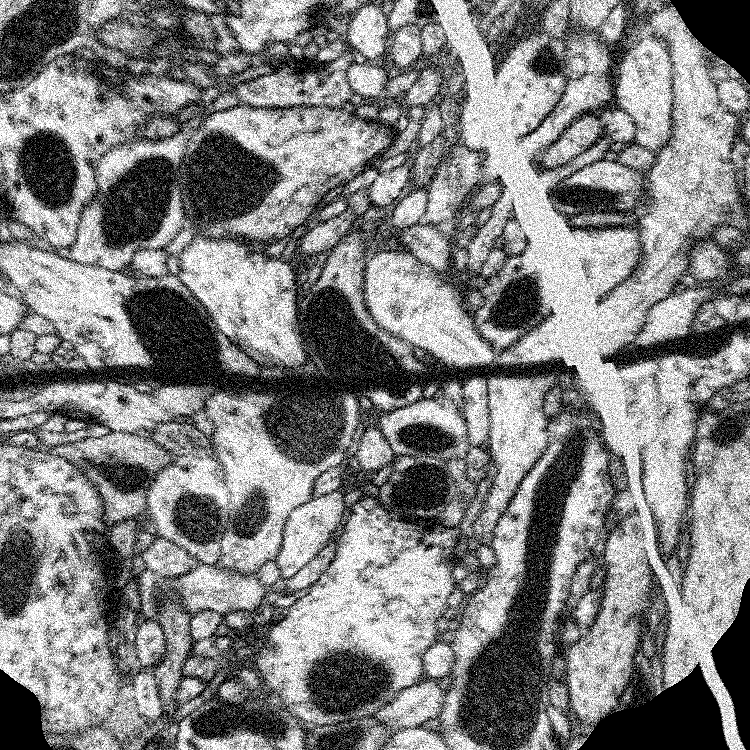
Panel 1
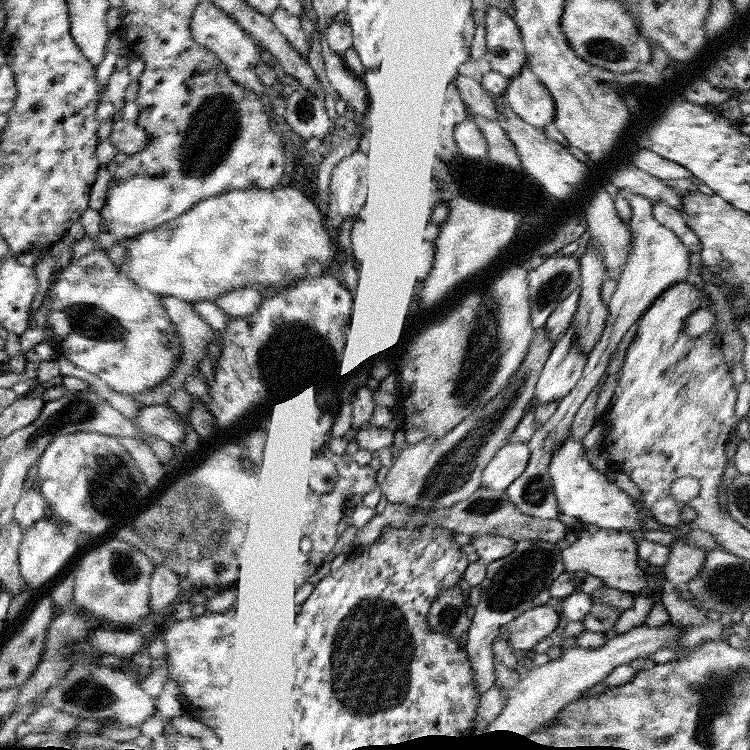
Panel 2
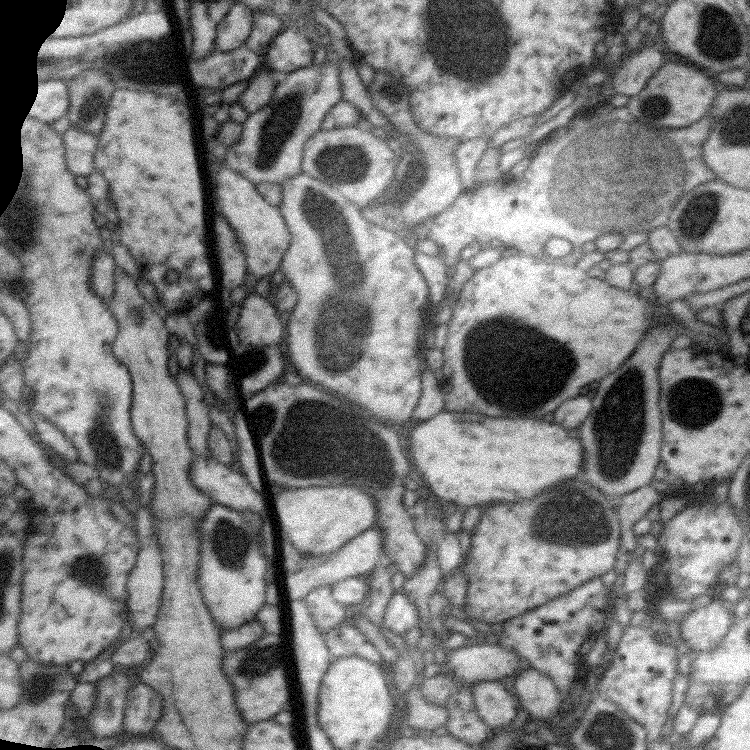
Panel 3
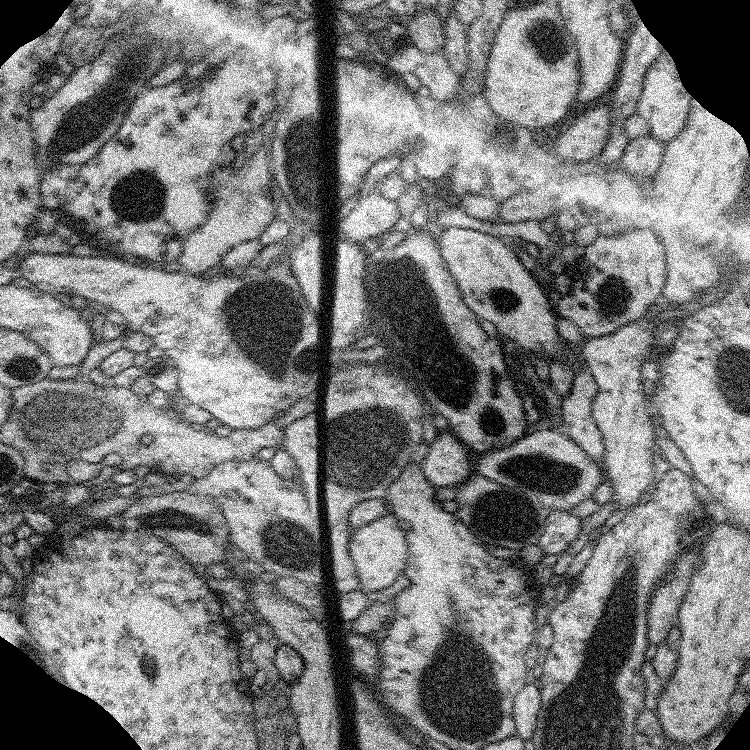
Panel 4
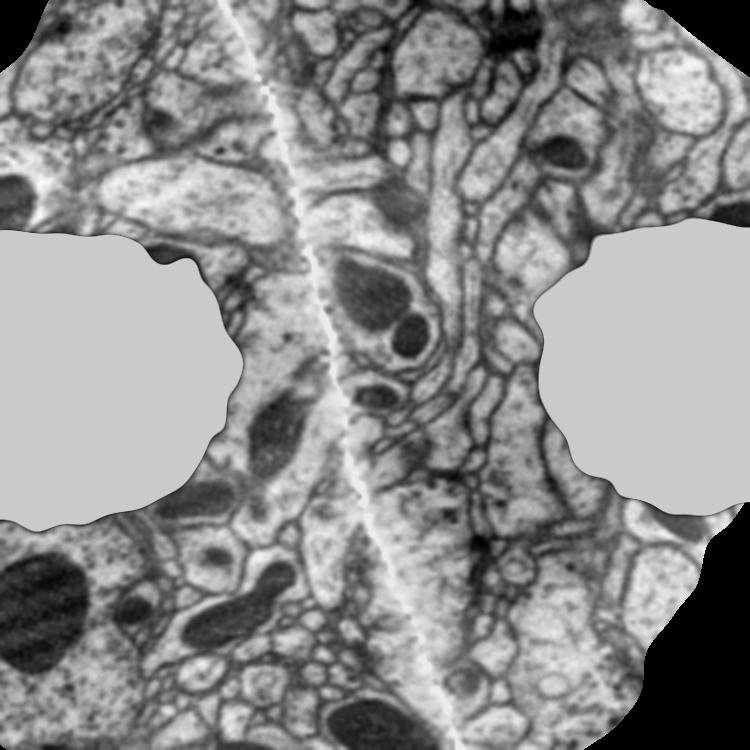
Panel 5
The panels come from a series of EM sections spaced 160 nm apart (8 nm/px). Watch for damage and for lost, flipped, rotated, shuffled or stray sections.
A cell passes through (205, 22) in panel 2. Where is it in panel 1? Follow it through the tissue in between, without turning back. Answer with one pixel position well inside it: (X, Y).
(367, 32)

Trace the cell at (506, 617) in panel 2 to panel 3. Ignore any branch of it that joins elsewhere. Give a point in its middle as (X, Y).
(269, 149)

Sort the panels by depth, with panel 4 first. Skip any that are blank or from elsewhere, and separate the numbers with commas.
4, 1, 3, 5, 2

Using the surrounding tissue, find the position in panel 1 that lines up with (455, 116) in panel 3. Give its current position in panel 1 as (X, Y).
(78, 478)

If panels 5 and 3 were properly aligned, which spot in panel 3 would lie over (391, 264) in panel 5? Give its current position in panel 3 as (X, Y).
(314, 485)

